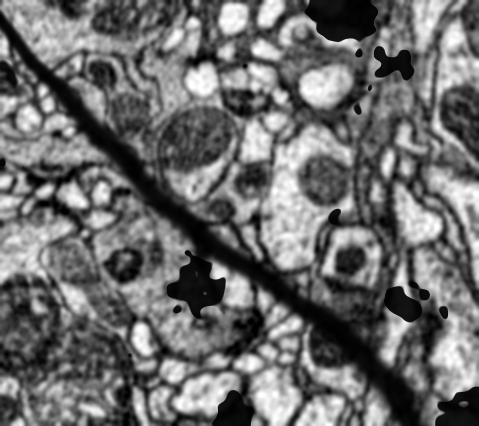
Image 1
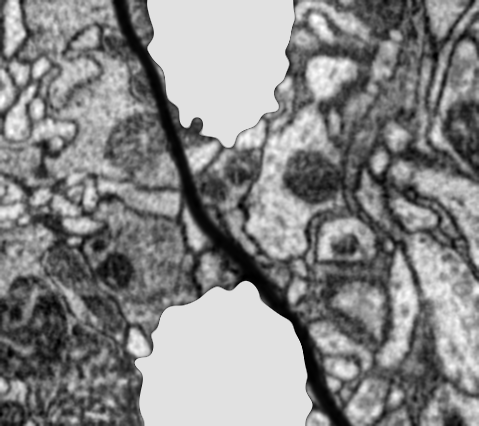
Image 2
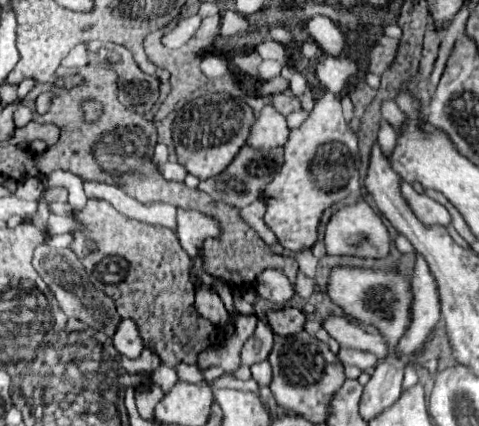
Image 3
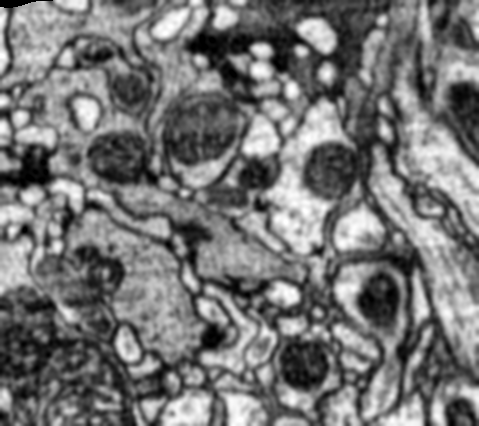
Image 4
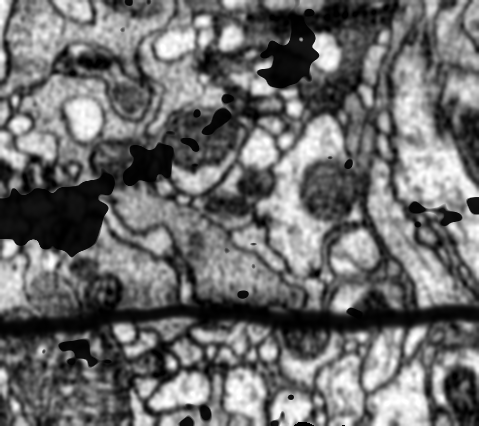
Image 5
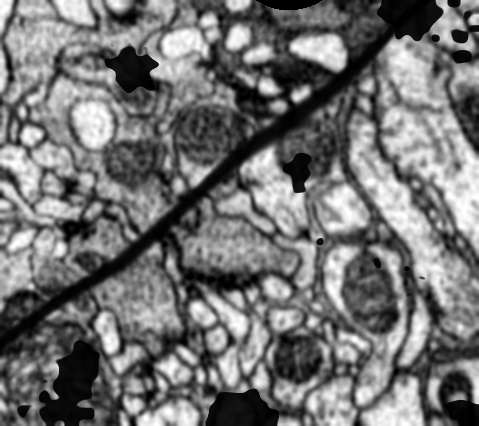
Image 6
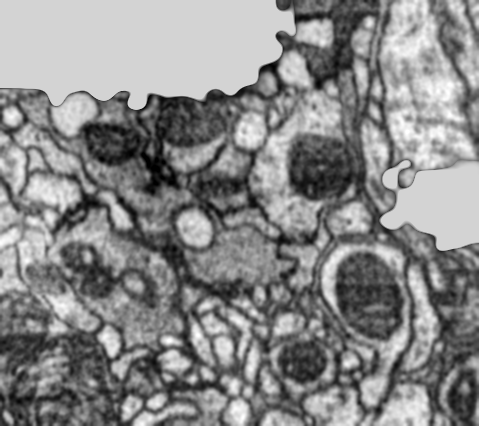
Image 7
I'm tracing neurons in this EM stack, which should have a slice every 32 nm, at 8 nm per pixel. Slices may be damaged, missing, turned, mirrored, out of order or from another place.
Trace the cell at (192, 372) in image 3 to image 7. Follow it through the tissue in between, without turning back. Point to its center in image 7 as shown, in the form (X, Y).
(173, 360)

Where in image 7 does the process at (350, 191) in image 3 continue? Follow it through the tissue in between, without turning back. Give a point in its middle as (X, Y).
(308, 167)

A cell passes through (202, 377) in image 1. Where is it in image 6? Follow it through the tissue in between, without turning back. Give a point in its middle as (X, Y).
(180, 413)

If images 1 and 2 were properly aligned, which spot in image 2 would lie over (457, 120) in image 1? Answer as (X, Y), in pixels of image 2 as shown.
(457, 133)

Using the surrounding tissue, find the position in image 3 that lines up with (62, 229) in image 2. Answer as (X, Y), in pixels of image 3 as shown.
(53, 228)

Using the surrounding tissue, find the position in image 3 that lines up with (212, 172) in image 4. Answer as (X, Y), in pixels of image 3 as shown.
(216, 161)

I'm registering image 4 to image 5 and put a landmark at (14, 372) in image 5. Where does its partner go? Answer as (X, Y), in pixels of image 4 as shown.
(17, 395)

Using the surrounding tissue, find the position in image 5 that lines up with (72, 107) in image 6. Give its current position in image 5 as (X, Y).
(62, 101)

